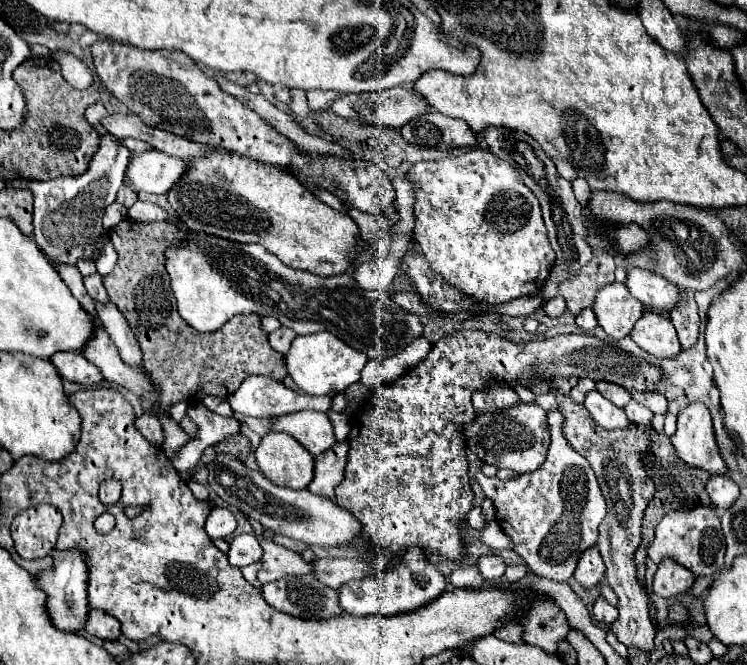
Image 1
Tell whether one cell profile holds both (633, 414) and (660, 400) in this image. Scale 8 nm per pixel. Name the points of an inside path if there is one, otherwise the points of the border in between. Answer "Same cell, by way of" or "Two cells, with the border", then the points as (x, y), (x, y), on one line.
Two cells, with the border (632, 397), (635, 400), (637, 400), (639, 404), (642, 404), (643, 406), (645, 406), (645, 408), (648, 408), (654, 415)

